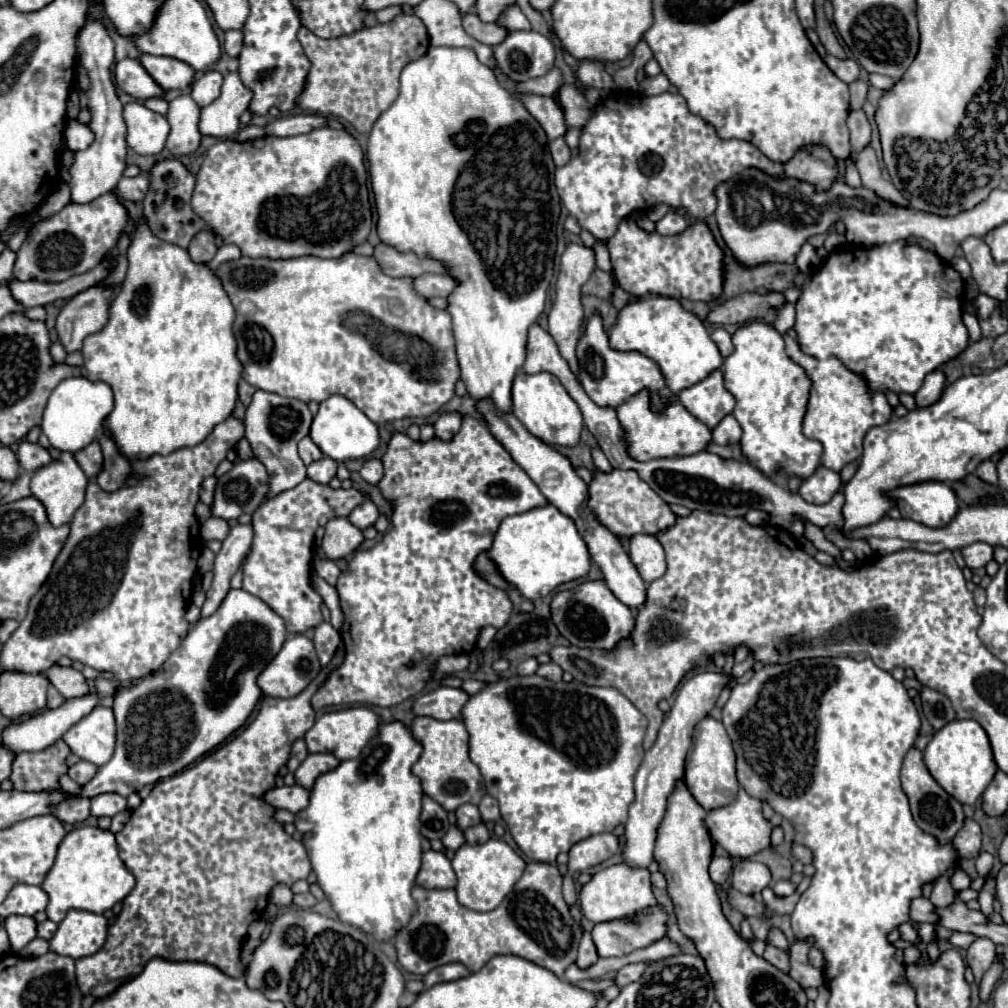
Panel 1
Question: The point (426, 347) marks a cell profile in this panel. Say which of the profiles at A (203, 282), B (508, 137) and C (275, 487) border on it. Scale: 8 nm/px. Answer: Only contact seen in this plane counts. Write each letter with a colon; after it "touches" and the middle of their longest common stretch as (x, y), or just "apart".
A: touches (233, 321)
B: touches (454, 341)
C: touches (283, 395)

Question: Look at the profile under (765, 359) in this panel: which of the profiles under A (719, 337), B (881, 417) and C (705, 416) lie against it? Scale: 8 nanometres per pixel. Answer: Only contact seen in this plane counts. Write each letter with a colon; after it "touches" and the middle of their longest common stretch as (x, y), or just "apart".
A: touches (732, 345)
B: touches (807, 399)
C: touches (728, 390)

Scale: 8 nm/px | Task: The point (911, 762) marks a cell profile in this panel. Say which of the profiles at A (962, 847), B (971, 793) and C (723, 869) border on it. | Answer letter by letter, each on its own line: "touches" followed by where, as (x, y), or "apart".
A: touches (959, 829)
B: touches (937, 781)
C: apart

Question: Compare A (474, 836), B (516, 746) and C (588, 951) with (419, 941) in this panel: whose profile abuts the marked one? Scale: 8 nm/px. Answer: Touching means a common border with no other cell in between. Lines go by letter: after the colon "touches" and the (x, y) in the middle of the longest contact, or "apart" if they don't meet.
A: apart
B: touches (541, 861)
C: touches (578, 945)

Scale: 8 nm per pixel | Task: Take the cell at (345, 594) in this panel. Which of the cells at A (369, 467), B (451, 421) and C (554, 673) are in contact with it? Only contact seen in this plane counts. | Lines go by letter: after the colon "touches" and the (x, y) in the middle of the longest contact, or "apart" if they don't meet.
A: touches (383, 471)
B: touches (453, 437)
C: apart

